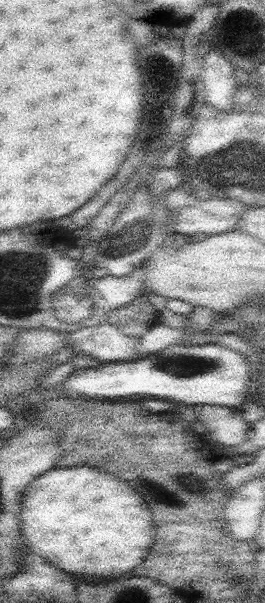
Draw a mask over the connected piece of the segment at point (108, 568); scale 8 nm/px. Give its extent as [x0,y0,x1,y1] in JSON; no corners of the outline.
[20,466,156,577]

